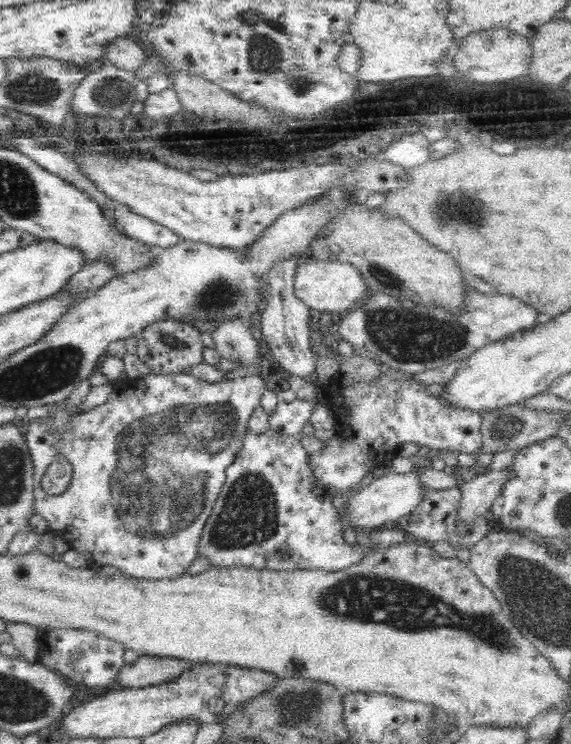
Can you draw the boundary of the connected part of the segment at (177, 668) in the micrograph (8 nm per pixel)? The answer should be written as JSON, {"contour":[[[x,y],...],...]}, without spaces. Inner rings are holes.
{"contour":[[[142,655],[136,666],[124,666],[118,678],[120,687],[143,687],[165,683],[188,672],[192,661],[172,658]]]}

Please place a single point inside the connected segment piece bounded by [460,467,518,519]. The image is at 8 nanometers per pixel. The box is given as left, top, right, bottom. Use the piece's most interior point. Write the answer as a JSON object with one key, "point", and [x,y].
{"point":[479,494]}

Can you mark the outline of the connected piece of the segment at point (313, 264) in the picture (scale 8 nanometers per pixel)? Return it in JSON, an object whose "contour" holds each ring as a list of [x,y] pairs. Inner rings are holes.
{"contour":[[[310,258],[308,262],[295,268],[293,276],[293,293],[299,302],[305,304],[308,310],[321,313],[345,313],[360,304],[368,292],[362,276],[354,266],[339,260],[318,260]]]}

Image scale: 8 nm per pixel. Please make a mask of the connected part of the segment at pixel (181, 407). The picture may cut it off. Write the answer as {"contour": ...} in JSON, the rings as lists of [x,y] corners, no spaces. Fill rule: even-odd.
{"contour":[[[153,373],[138,379],[128,379],[121,383],[113,383],[114,391],[110,394],[108,400],[92,408],[90,412],[76,416],[74,418],[74,430],[66,434],[62,440],[51,438],[46,434],[41,418],[34,420],[30,424],[30,430],[26,434],[25,442],[29,449],[34,467],[34,494],[35,510],[40,511],[48,521],[50,521],[51,531],[60,534],[71,548],[76,549],[88,564],[98,564],[116,566],[124,575],[136,577],[137,579],[171,579],[184,574],[186,567],[196,558],[200,552],[200,540],[202,540],[203,530],[212,514],[215,502],[224,488],[226,482],[226,469],[228,469],[245,450],[244,440],[248,436],[249,424],[252,415],[260,404],[262,392],[266,390],[266,385],[260,375],[246,376],[245,378],[236,378],[235,380],[226,380],[220,383],[208,383],[198,379],[193,375],[163,375],[159,376]],[[60,452],[66,456],[66,459],[72,464],[72,477],[68,488],[60,494],[48,494],[42,489],[42,476],[50,468],[52,459]]]}

